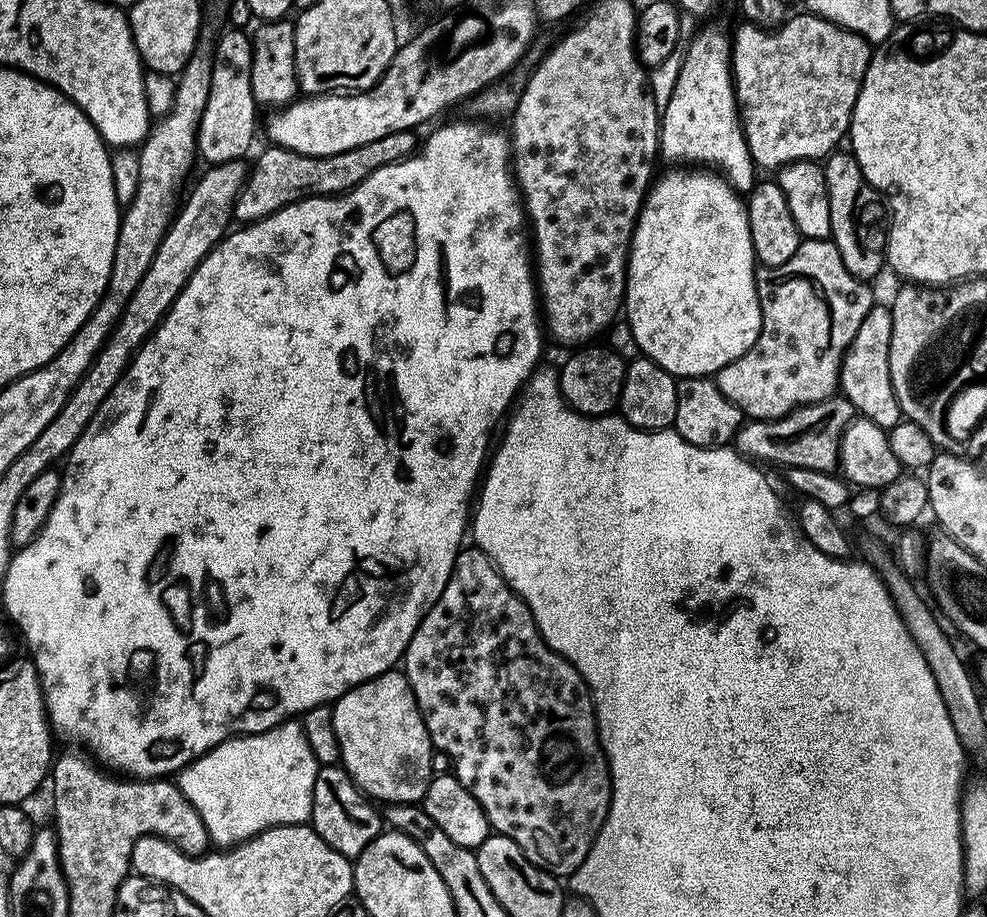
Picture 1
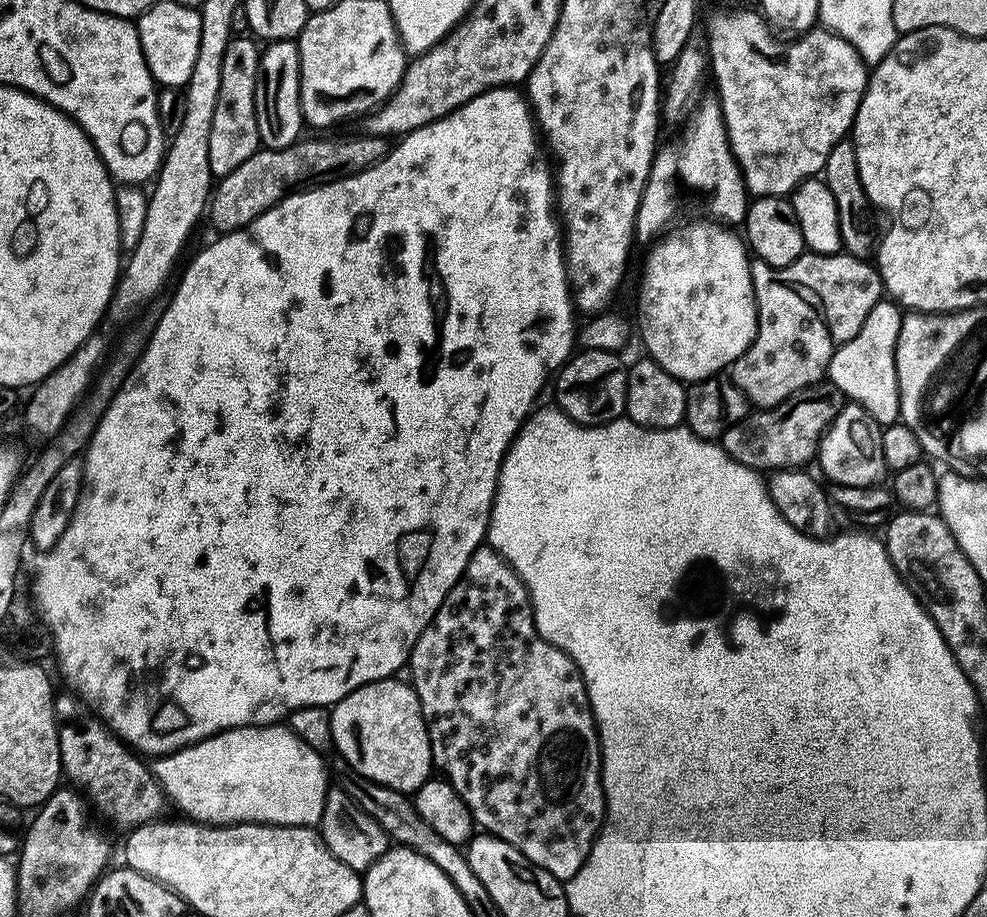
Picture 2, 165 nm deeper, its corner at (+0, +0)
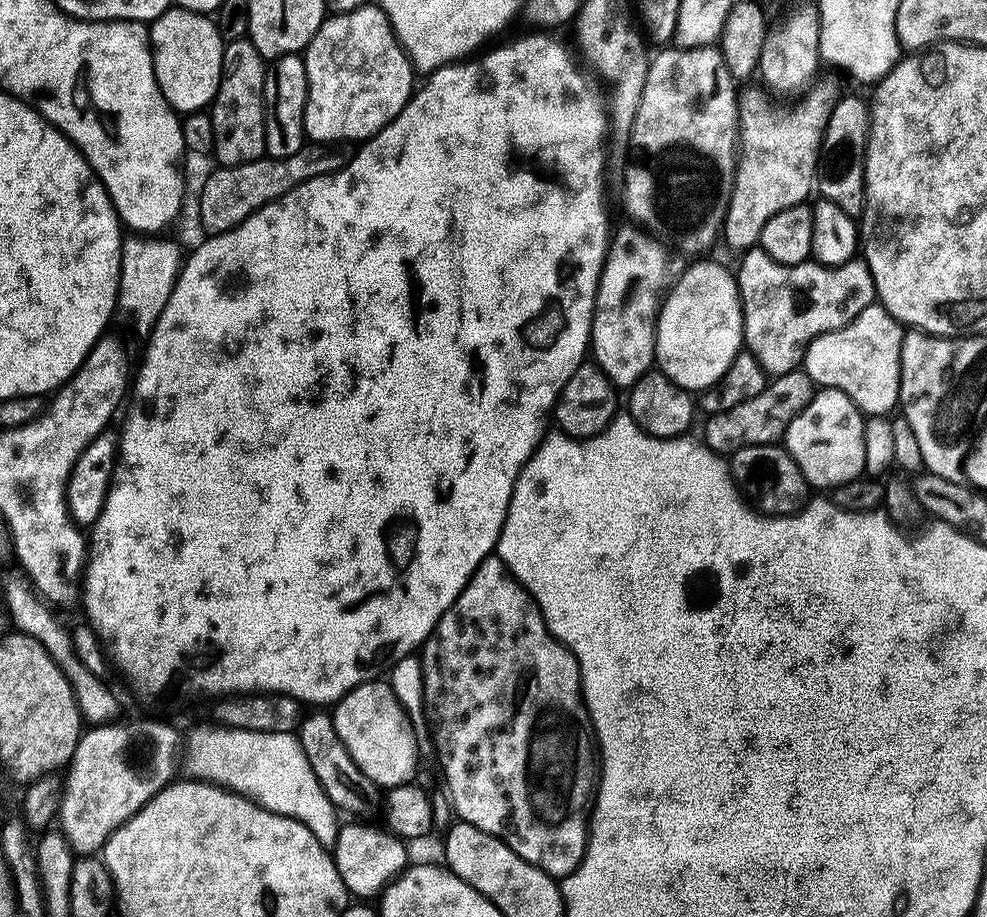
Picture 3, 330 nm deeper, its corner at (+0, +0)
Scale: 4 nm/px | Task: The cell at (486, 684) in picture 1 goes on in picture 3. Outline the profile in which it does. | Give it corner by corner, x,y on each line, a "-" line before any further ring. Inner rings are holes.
493,554
487,556
482,563
474,570
474,574
466,582
466,586
458,594
458,598
448,607
446,614
442,614
442,618
436,623
436,629
430,633
428,639
422,645
422,653
419,657
420,669
422,670
422,682
424,683
424,710
426,713
426,721
432,727
432,740
436,743
436,756
440,759
440,768
444,771
444,780
448,783
447,795
450,797
451,807
457,812
459,819
465,824
473,824
478,826
478,830
482,830
486,834
496,836
502,842
506,842
506,846
510,846
510,850
514,850
514,854
518,854
522,858
526,858
526,862
530,862
534,866
538,866
542,871
547,872
553,878
563,878
569,876
572,871
580,865
580,860
584,856
584,848
588,845
588,830
590,827
590,809
594,804
594,793
598,787
598,752
594,747
594,733
592,731
592,722
588,718
588,710
584,707
584,694
580,686
580,667
574,658
574,654
570,649
560,643
552,632
546,626
544,615
540,612
540,607
533,600
531,594
526,591
522,585
517,582
516,577
509,572
500,559
499,555

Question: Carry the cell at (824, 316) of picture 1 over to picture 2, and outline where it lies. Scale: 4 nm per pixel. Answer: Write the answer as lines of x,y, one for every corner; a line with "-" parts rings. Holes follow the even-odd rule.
805,254
799,256
796,261
785,268
772,268
766,262
758,259
753,259
751,265
752,289
756,295
756,337
752,339
752,345
736,359
736,363
731,365
730,378
744,391
749,405
763,410
777,408
782,401
793,396
798,390
811,388
813,384
819,384
825,379
828,364
832,361
832,356
836,353
837,348
850,338
854,338
854,334
858,334
862,322
866,322
866,314
870,314
870,310
874,310
874,306
882,299
884,283
880,280
879,271
867,259
847,254
833,254
831,256

